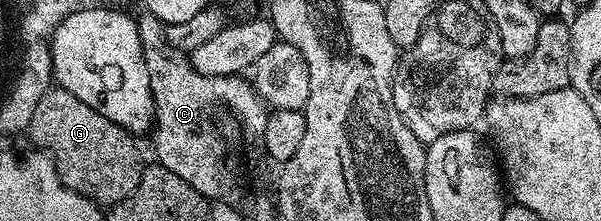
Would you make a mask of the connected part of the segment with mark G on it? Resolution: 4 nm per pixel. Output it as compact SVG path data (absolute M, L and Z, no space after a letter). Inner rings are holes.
M61 89L47 91L40 105L36 105L36 113L32 113L29 135L29 142L54 160L62 184L99 205L118 203L140 185L144 160L134 140L137 138L108 121L104 113L96 113L92 105L84 105L80 97L72 97L72 93Z

